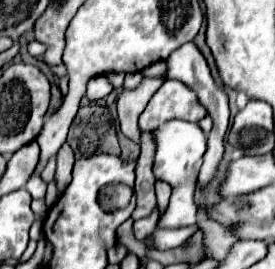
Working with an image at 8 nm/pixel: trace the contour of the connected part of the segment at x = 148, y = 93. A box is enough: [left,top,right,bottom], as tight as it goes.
[117,78,163,142]

